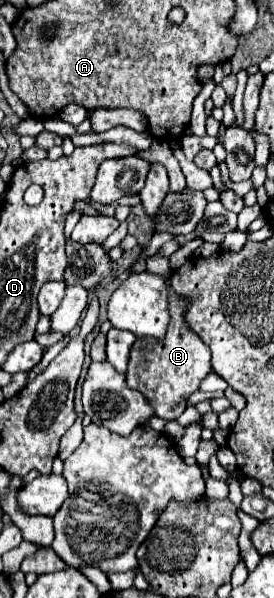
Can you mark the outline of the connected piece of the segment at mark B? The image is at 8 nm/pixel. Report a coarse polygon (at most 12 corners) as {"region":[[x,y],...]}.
{"region":[[170,289],[162,341],[136,339],[128,387],[178,419],[212,371],[210,349]]}

